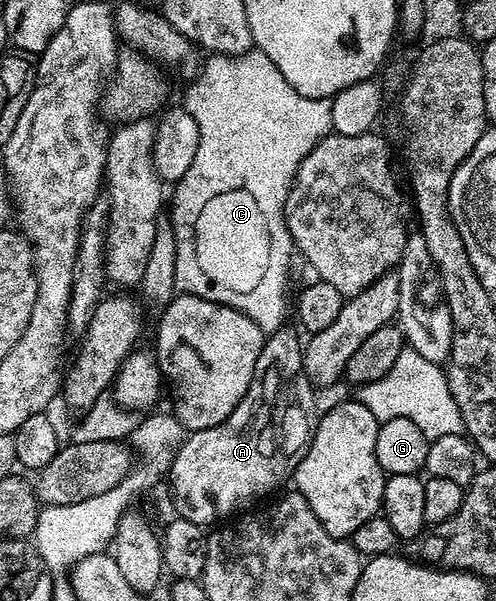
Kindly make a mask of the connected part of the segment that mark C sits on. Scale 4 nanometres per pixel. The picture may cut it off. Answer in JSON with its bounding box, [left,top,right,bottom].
[169,49,333,333]

